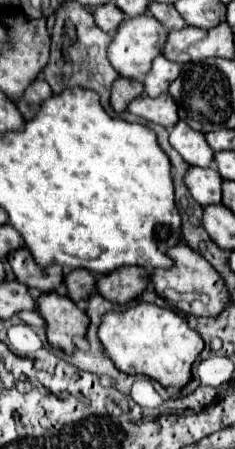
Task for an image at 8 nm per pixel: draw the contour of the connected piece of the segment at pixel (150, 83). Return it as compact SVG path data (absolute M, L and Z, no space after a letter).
M158 56L152 62L152 70L146 74L144 80L144 92L152 98L160 96L162 92L168 92L168 86L172 80L176 80L176 76L180 76L180 64L166 60L164 56Z

